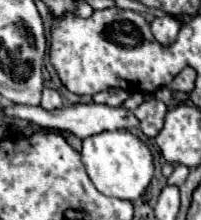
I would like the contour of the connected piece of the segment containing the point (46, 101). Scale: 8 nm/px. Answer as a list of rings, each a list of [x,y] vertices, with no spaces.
[[[44,87],[42,89],[42,103],[40,105],[44,109],[58,109],[58,107],[62,107],[62,95],[56,89]]]

